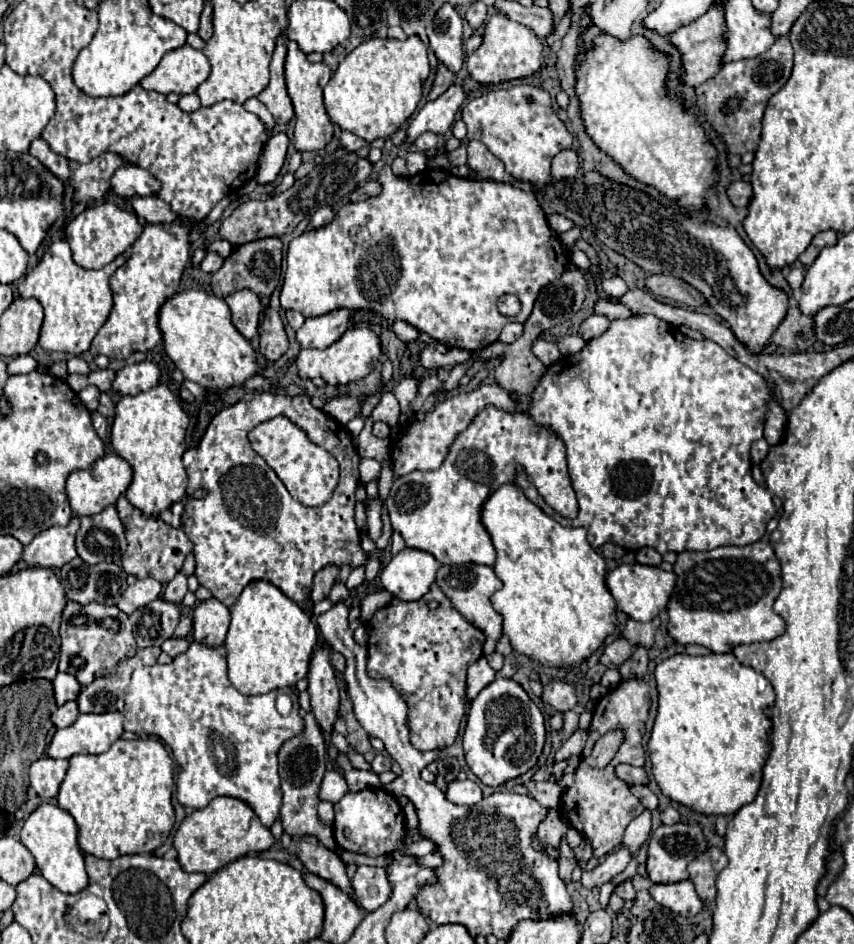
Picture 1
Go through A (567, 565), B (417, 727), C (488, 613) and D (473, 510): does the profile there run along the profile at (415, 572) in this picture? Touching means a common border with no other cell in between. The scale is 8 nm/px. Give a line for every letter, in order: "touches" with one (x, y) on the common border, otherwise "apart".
A: apart
B: touches (415, 600)
C: touches (436, 574)
D: touches (425, 551)

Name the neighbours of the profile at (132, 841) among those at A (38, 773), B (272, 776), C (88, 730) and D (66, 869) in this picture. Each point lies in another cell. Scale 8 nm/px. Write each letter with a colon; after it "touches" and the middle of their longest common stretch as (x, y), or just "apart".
A: touches (63, 779)
B: touches (175, 773)
C: touches (94, 753)
D: touches (76, 826)

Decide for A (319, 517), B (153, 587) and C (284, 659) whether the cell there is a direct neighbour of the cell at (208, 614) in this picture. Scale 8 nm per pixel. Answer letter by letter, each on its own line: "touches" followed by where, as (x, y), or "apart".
A: touches (221, 602)
B: apart
C: touches (228, 626)

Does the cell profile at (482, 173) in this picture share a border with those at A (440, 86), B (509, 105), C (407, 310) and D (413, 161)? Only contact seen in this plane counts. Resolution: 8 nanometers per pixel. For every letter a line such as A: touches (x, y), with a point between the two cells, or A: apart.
A: apart
B: touches (495, 156)
C: touches (491, 181)
D: apart

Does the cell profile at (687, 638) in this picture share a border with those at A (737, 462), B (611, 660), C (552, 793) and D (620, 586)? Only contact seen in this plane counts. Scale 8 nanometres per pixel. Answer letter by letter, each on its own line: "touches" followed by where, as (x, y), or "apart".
A: touches (722, 545)
B: apart
C: apart
D: touches (672, 587)

